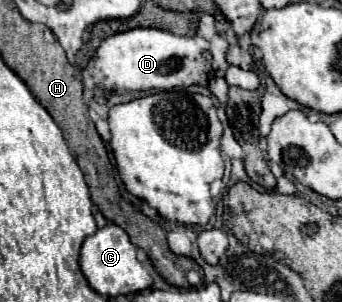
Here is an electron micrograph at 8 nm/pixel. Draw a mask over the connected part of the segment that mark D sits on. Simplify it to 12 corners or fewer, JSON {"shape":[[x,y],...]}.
{"shape":[[158,28],[102,40],[102,90],[208,86],[210,42]]}

